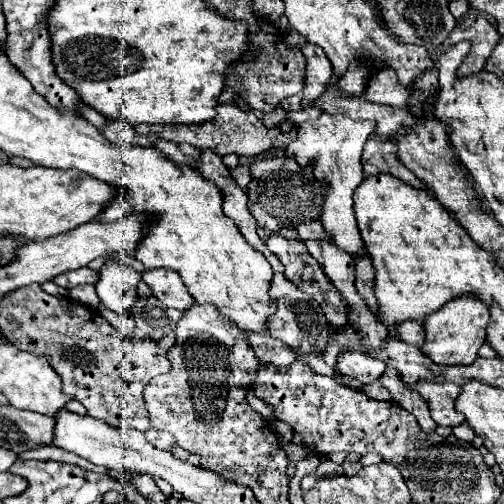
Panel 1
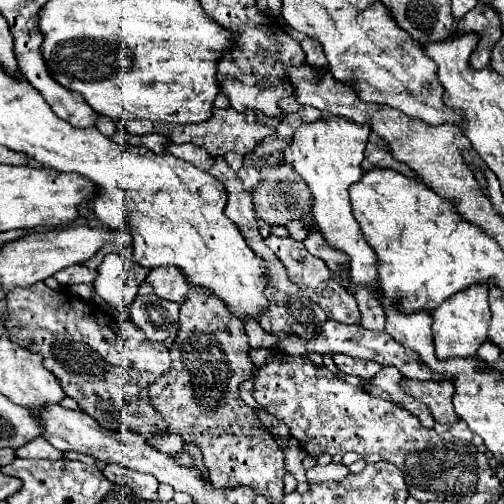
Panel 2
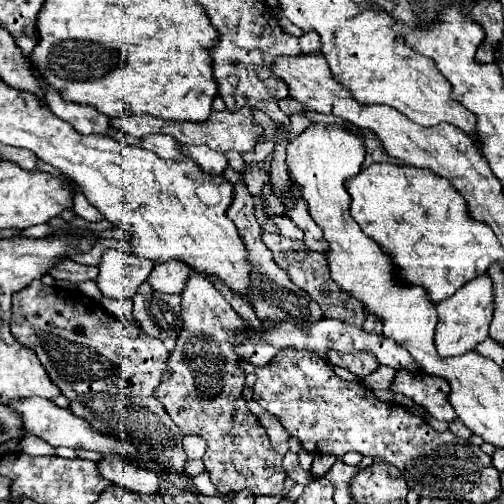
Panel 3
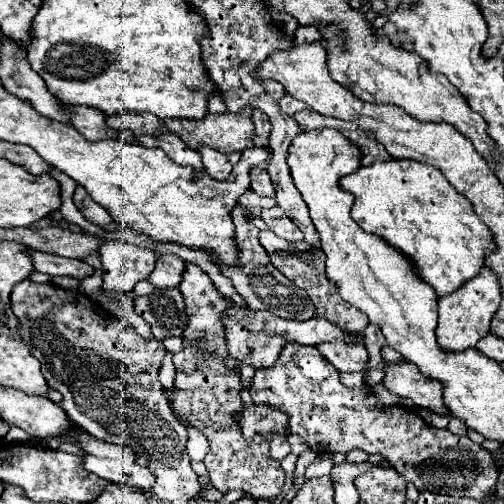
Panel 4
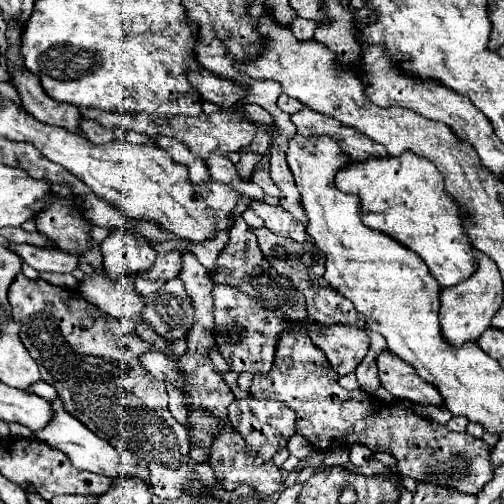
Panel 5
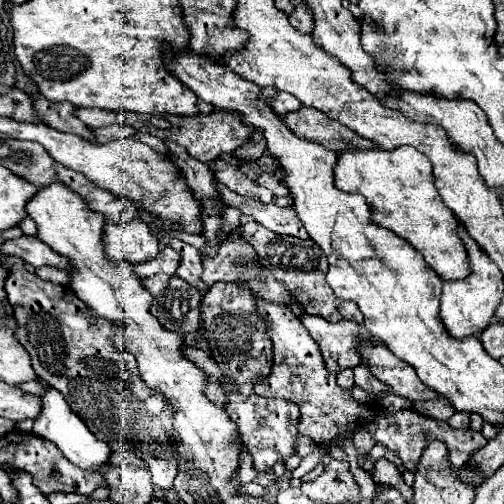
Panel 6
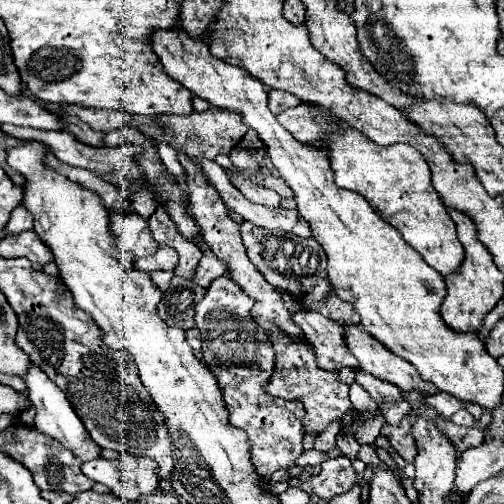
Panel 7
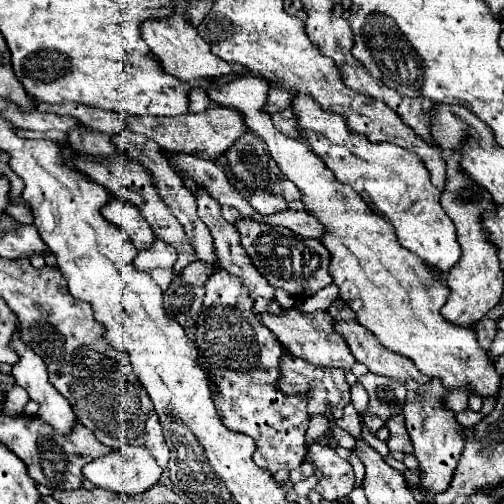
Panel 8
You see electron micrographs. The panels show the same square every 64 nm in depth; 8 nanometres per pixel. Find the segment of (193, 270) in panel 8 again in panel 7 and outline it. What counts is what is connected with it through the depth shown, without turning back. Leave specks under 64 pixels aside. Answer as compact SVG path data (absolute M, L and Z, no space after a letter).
M198 239L196 242L200 244L203 256L200 259L198 268L196 268L196 272L194 272L194 276L192 276L192 282L194 282L194 284L200 284L202 288L208 288L214 278L226 274L226 264L220 262L220 260L212 254L212 251L202 239Z

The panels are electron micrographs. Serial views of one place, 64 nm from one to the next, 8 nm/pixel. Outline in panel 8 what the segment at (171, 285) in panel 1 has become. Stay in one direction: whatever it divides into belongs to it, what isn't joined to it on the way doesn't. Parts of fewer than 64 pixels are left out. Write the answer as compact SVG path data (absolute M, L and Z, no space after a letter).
M156 238L152 242L152 248L144 248L144 252L138 252L134 258L134 266L138 270L154 270L154 268L172 268L176 262L176 250L170 244L164 244L164 240Z

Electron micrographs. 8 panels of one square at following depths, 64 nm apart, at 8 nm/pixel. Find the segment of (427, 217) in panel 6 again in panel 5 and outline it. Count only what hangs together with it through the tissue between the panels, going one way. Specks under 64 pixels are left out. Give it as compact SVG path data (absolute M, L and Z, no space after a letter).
M402 152L402 156L394 158L348 162L348 168L336 174L336 188L340 192L358 194L364 225L412 248L428 264L442 288L456 286L474 274L476 260L472 256L470 238L462 228L458 206L444 192L442 176L430 160L414 152Z

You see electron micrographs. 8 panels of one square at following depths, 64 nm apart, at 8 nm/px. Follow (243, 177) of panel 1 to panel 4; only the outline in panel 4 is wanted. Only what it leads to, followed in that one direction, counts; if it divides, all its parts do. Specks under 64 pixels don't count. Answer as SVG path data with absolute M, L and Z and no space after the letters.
M252 168L250 178L252 178L252 186L250 186L250 188L252 188L256 194L260 194L260 196L274 196L274 194L276 194L266 170L262 170L262 168Z

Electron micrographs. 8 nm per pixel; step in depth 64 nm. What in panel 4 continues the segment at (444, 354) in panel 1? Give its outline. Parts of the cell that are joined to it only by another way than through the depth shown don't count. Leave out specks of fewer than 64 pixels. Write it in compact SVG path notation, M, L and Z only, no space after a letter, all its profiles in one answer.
M484 266L480 274L464 282L454 294L442 296L438 300L438 306L440 306L440 318L438 318L436 336L440 348L452 352L472 348L480 338L484 338L490 332L490 320L496 314L496 308L500 306L500 282L496 280L496 274L488 266Z

